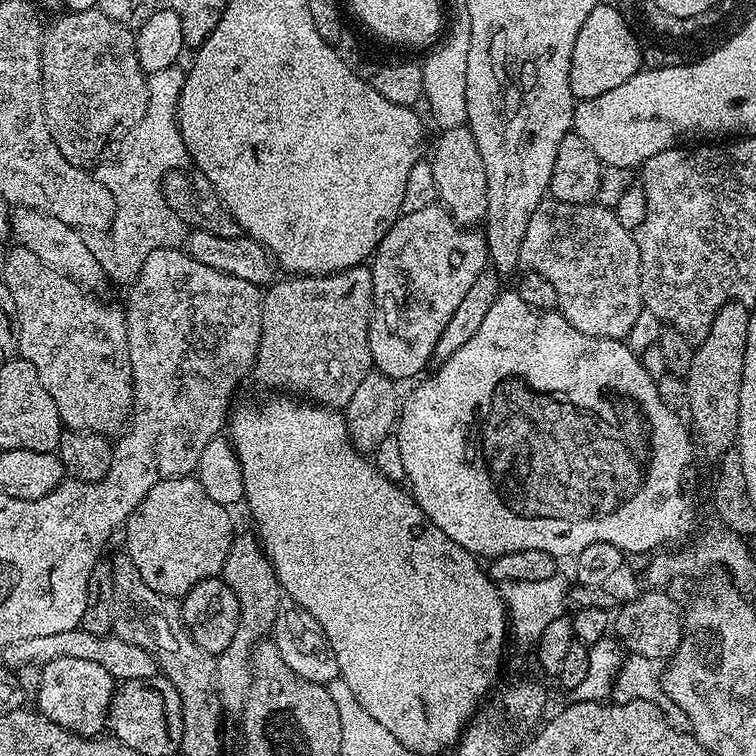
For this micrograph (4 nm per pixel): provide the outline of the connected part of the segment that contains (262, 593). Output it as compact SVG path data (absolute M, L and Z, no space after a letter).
M233 535L230 554L226 554L226 562L222 579L230 590L234 590L234 598L238 598L240 617L238 630L234 630L234 638L230 646L216 656L216 692L225 713L243 713L244 703L252 685L252 651L256 645L273 631L282 605L282 589L276 571L272 569L272 561L264 555L263 547L255 535Z

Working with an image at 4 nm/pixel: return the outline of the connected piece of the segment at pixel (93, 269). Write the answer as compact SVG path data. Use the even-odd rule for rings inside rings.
M17 207L11 213L11 239L17 245L23 246L38 258L46 266L50 266L58 274L70 278L79 288L87 290L89 293L99 293L99 288L106 284L106 277L98 258L90 254L90 246L87 239L82 235L81 229L61 222L59 218L50 218L50 214L42 214L33 208Z

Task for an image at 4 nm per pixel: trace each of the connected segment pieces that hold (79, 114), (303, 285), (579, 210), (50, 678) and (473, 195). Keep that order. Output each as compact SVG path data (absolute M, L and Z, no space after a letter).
M99 7L82 10L81 12L65 11L63 15L58 17L49 28L47 25L40 41L40 53L42 54L42 102L44 103L44 113L46 114L46 126L50 130L50 138L54 138L54 146L58 146L58 150L62 150L62 158L66 158L66 162L70 162L74 166L85 170L92 170L95 169L95 164L103 162L104 151L112 143L115 145L117 142L123 141L129 130L138 122L138 118L142 118L142 114L146 112L148 76L138 62L136 38L133 29L122 26L122 22L114 22L114 18L106 18L106 14L102 14Z
M356 264L352 268L347 268L341 272L325 272L323 276L305 276L303 274L292 274L288 280L277 279L263 293L260 305L262 306L262 334L260 335L260 345L254 365L254 377L264 388L276 388L277 393L291 394L296 398L303 398L305 401L322 404L337 410L344 409L350 402L354 390L358 390L358 385L362 383L362 378L366 378L368 372L373 371L372 355L370 354L370 342L368 341L368 327L372 317L372 270L364 264Z
M551 198L541 200L538 210L534 210L530 218L530 226L526 226L526 234L520 240L518 260L525 264L523 267L527 271L542 274L546 282L554 285L554 290L558 290L560 315L570 322L574 330L587 336L623 341L644 308L644 299L640 296L640 251L635 235L618 222L611 207L603 208L600 202L571 204Z
M68 657L56 658L42 669L41 685L34 701L40 715L79 736L101 735L108 723L108 707L112 704L114 679L111 674L96 662Z
M463 126L443 129L439 135L436 149L430 155L439 203L447 208L457 224L479 225L486 214L486 166L482 166L482 154L478 154L474 134L467 126Z

